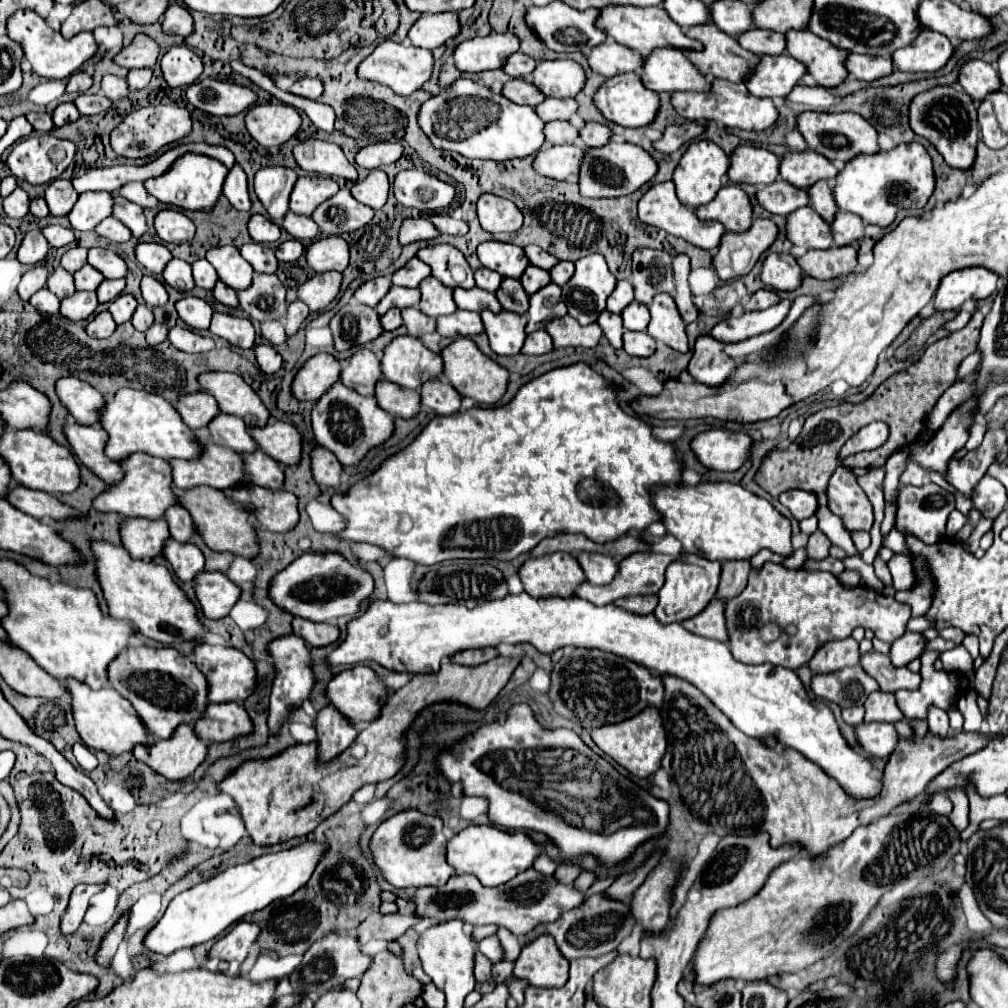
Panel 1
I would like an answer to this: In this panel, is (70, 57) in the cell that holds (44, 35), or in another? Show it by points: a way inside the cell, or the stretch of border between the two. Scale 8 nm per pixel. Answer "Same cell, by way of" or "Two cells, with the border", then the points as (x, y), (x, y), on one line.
Same cell, by way of (52, 49)

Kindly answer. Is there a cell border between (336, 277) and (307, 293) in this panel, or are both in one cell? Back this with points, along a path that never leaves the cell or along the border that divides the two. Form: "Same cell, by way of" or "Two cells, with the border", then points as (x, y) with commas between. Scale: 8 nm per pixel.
Same cell, by way of (323, 294)

